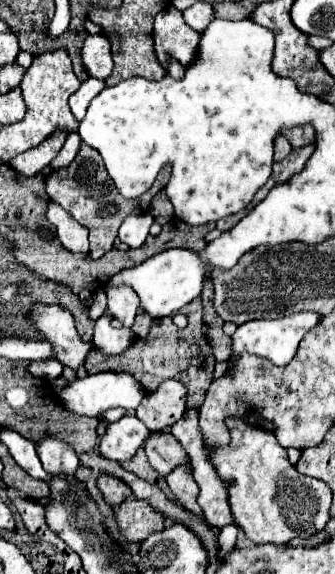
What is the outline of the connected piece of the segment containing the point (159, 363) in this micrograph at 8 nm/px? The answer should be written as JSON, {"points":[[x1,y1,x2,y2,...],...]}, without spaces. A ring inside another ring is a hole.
{"points":[[193,300,185,306,185,316,189,318,189,326,187,328,177,328,171,318,161,318,161,320,153,320,153,326,149,330,149,334,145,338,135,338,133,344,117,356,107,356,101,354,97,350,91,350,89,354,89,362,93,362,93,372,103,372,103,370,113,370,113,372,127,372,131,374,137,382,141,382,141,386,149,392,155,390,163,380,167,378,179,378,187,390,187,408,199,408,205,400,205,392,213,380,213,366,215,366,215,358,213,358,213,350,207,344,201,328,203,328,203,316,201,316,201,300],[157,344,161,344,161,348,157,348],[175,368,179,368,181,372,175,372]]}

